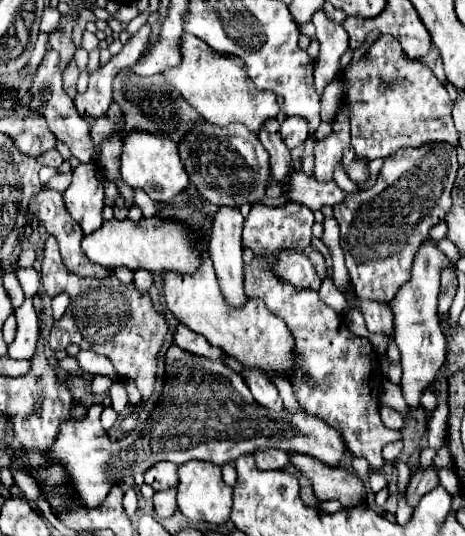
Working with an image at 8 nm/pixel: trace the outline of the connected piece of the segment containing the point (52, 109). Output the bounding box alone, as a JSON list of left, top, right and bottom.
[28,50,94,162]

